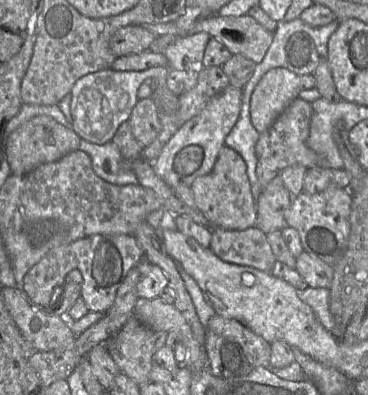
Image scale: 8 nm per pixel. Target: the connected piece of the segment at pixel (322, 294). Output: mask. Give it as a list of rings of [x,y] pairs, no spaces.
[[[313,288],[297,290],[298,297],[308,304],[314,311],[315,316],[326,330],[336,338],[341,339],[345,333],[344,327],[339,327],[329,308],[330,291],[329,288]]]

